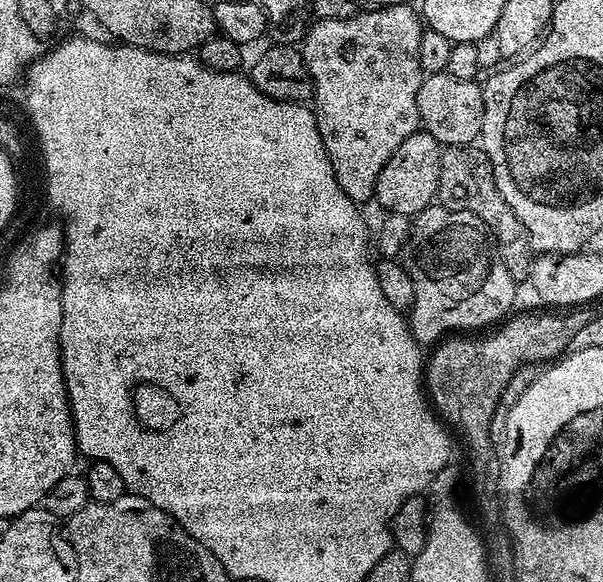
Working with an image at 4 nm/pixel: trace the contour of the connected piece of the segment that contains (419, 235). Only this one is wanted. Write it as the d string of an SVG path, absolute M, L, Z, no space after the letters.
M440 206L424 208L417 213L411 224L411 252L412 248L413 257L407 261L407 269L414 280L414 302L407 312L407 319L418 344L433 346L450 334L465 334L461 332L467 331L468 328L485 330L510 315L509 307L517 296L519 284L511 278L511 274L507 274L507 266L497 253L483 218L470 212Z

